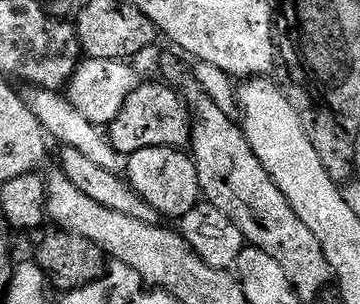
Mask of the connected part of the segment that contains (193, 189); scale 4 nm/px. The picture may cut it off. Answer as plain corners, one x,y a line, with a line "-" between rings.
147,147
127,157
127,184
162,218
180,219
187,216
199,204
203,194
197,165
188,152
167,147

